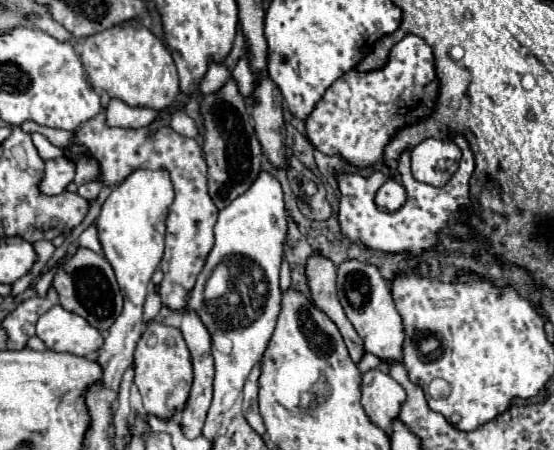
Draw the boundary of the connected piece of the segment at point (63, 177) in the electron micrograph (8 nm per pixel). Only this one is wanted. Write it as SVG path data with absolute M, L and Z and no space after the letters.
M65 157L45 161L45 173L43 179L39 181L39 191L45 195L59 195L73 181L73 175L75 175L73 161Z

